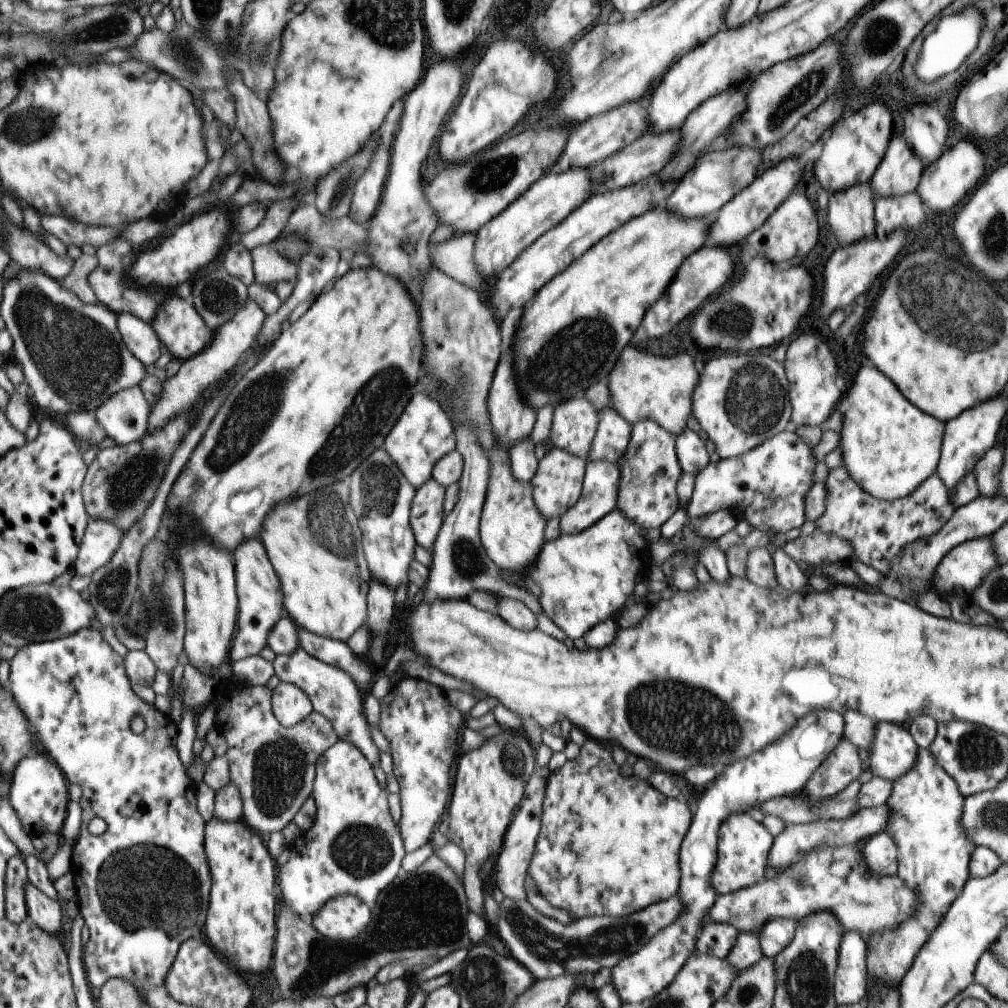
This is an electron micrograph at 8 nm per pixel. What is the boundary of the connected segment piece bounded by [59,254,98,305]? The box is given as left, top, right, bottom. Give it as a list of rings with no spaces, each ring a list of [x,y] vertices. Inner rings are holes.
[[[81,254],[79,258],[73,262],[71,272],[65,274],[65,278],[59,278],[59,286],[73,292],[81,303],[91,305],[97,303],[97,298],[89,286],[87,276],[89,272],[98,264],[98,259],[95,255]]]

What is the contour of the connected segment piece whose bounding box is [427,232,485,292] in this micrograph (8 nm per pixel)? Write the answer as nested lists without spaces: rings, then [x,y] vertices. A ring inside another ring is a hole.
[[[477,232],[453,234],[449,239],[437,244],[427,242],[431,264],[448,278],[458,284],[474,289],[482,286],[485,281],[478,273],[473,262],[473,242]]]

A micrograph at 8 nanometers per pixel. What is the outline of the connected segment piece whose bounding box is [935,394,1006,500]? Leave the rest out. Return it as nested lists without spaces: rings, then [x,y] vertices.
[[[1001,394],[995,396],[995,398],[989,398],[989,400],[985,400],[985,402],[979,402],[979,404],[971,406],[969,410],[965,410],[965,412],[953,418],[953,420],[945,423],[940,456],[935,473],[946,487],[949,500],[950,492],[954,491],[955,484],[957,484],[965,474],[972,473],[979,458],[981,458],[989,448],[993,447],[997,430],[999,430],[999,424],[1001,424],[1005,412],[1005,395]]]

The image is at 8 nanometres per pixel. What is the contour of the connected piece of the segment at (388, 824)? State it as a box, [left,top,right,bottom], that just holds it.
[276,739,405,920]

